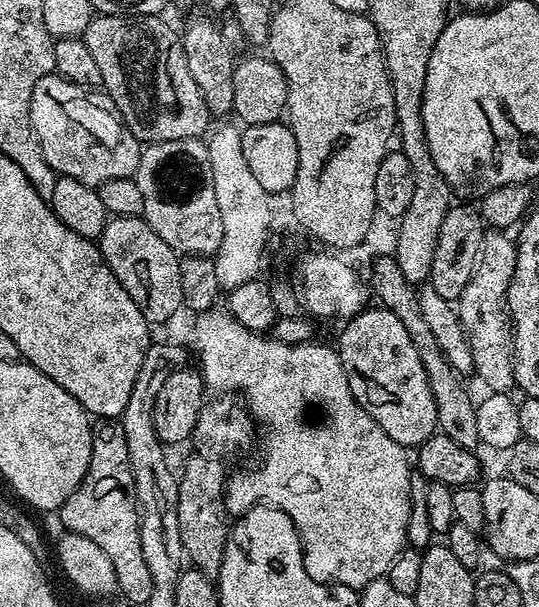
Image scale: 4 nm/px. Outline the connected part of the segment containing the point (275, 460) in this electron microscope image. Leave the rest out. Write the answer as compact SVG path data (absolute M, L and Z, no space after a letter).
M214 307L205 313L196 314L193 325L193 341L197 344L197 357L201 360L199 372L206 386L210 390L218 389L221 393L242 393L245 396L244 404L247 406L252 420L257 421L265 428L265 454L261 457L257 469L249 469L246 473L234 472L228 478L225 487L225 511L230 515L240 515L256 505L273 505L277 509L282 509L288 515L301 535L301 548L305 550L305 566L307 575L324 585L342 585L361 591L373 580L384 578L388 574L391 563L401 553L407 545L407 519L411 515L411 475L414 470L411 468L411 457L407 454L406 446L395 443L367 411L351 395L351 387L347 383L347 371L343 371L341 357L337 354L336 348L332 344L321 345L322 343L310 343L307 345L288 345L279 343L271 335L256 333L243 323L239 323L229 313L228 308Z

